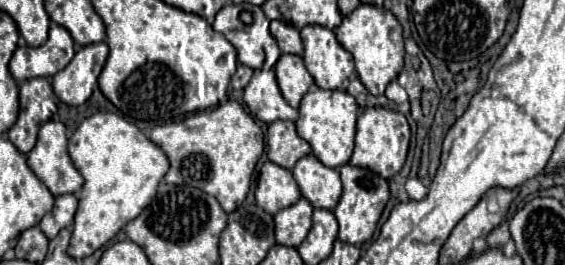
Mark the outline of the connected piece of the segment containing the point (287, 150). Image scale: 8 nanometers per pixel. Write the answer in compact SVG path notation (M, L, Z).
M284 120L272 122L266 132L266 142L268 142L268 160L288 170L292 170L300 158L312 152L310 144L296 134L294 122Z

